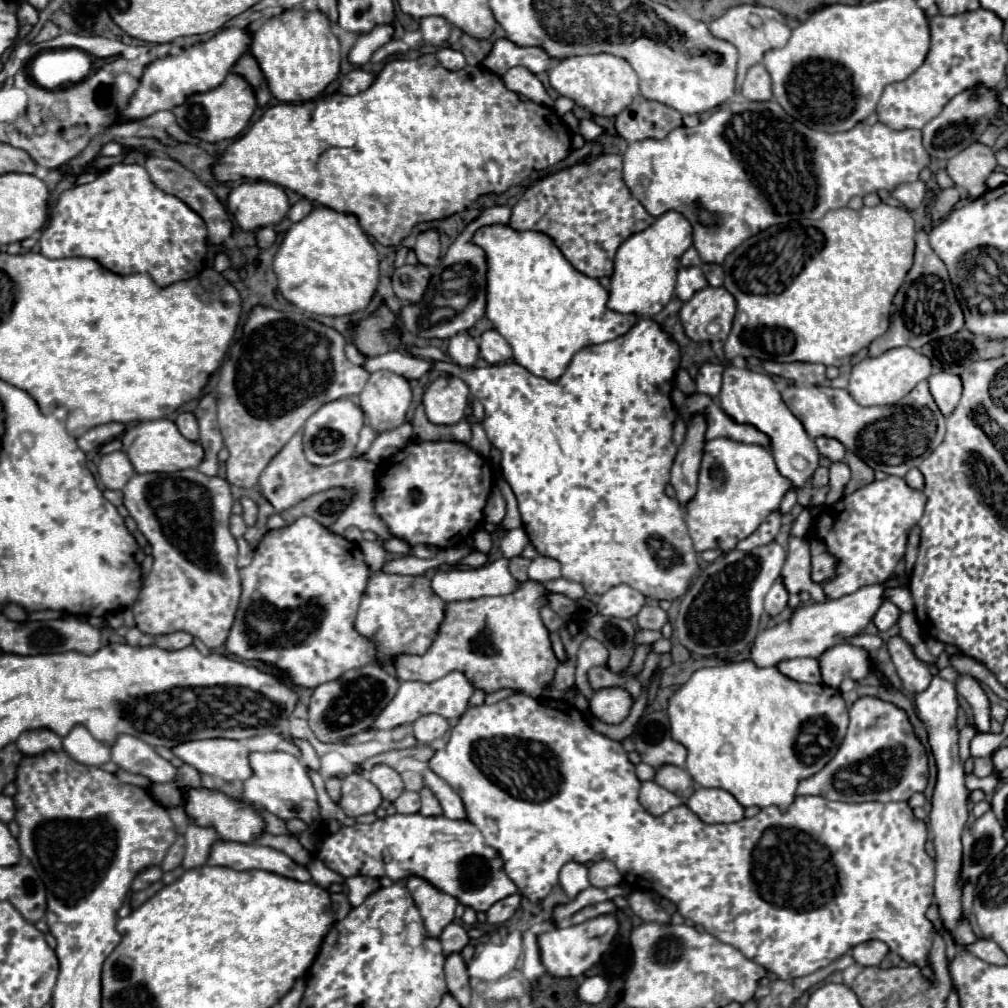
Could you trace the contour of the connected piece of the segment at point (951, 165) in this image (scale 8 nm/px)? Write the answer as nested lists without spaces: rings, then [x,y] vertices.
[[[973,143],[957,153],[953,159],[949,159],[945,171],[957,187],[967,189],[969,195],[975,199],[987,191],[985,179],[989,177],[989,173],[995,171],[995,167],[997,159],[993,149],[983,143]]]

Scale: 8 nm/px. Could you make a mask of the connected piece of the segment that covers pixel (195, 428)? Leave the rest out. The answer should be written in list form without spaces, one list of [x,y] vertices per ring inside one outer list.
[[[179,413],[175,423],[177,423],[181,435],[185,435],[191,441],[199,439],[199,425],[197,425],[197,419],[195,419],[193,413]]]

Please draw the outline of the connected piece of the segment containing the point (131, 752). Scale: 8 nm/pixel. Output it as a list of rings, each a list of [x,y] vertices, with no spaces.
[[[119,735],[111,745],[111,759],[125,771],[149,777],[153,783],[167,783],[175,777],[175,767],[159,757],[151,745],[133,737]]]

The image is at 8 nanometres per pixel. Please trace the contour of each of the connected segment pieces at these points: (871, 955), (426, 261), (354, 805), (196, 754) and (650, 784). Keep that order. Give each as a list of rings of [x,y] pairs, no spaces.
[[[867,941],[867,943],[853,947],[853,951],[851,951],[853,959],[863,967],[879,965],[887,953],[889,953],[889,947],[883,941]]]
[[[429,229],[429,231],[419,233],[413,251],[417,253],[417,259],[419,259],[423,265],[427,265],[427,267],[437,265],[437,263],[439,263],[439,251],[441,251],[439,233],[437,233],[435,229]]]
[[[351,773],[343,777],[341,785],[341,801],[339,805],[349,817],[359,817],[365,813],[373,813],[381,805],[381,795],[377,795],[377,787],[369,783],[365,775]]]
[[[199,739],[175,745],[173,755],[221,781],[245,781],[249,777],[249,751],[235,739]]]
[[[643,781],[639,791],[639,803],[645,807],[647,813],[663,815],[665,811],[681,805],[681,799],[677,799],[677,795],[673,795],[671,791],[665,791],[655,781]]]

